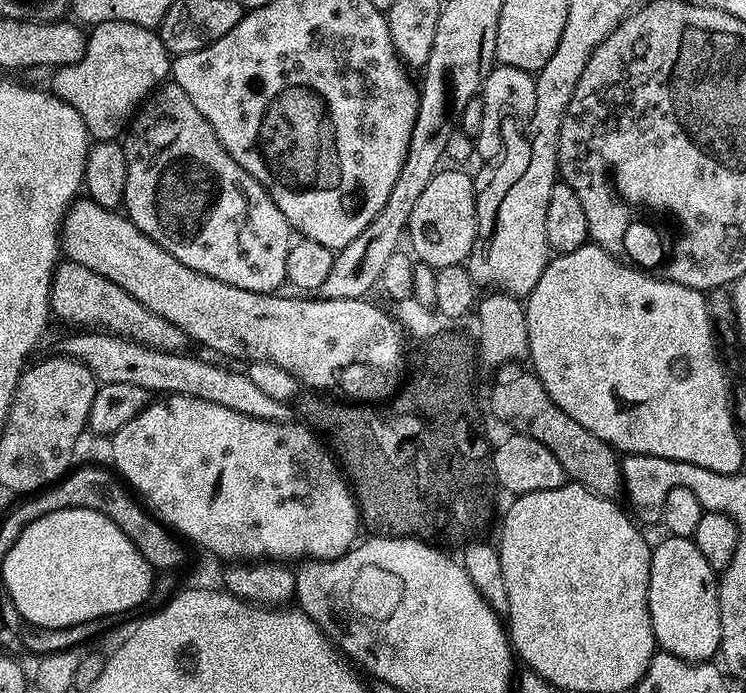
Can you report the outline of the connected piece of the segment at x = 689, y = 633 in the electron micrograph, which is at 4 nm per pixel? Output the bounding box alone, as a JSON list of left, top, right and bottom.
[648,535,720,662]

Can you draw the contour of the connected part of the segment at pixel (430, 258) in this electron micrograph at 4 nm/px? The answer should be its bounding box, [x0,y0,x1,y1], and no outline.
[406,167,477,268]

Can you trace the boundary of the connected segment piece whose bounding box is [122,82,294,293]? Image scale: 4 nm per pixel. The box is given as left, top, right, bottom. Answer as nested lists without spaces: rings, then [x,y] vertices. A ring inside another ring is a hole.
[[[161,84],[132,117],[122,143],[128,159],[122,208],[142,234],[174,254],[182,266],[242,290],[275,293],[276,287],[287,281],[286,258],[294,243],[294,229],[286,222],[286,214],[274,206],[266,189],[230,158],[182,86]]]

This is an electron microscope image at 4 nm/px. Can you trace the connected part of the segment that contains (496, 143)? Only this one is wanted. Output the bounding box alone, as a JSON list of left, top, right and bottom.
[458,64,536,162]

